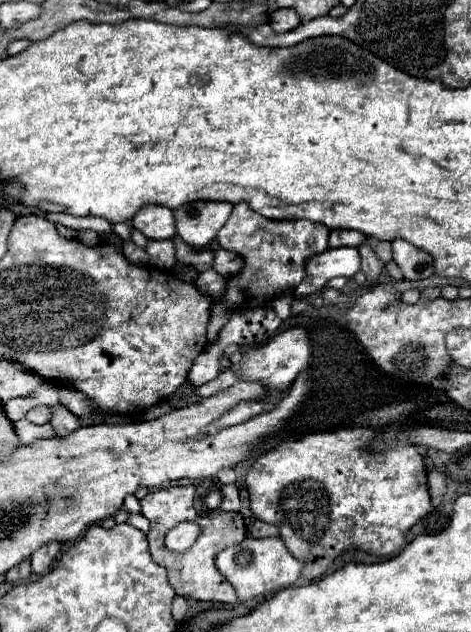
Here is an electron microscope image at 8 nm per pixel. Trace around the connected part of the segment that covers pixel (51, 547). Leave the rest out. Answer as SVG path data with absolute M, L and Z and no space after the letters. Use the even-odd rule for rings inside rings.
M48 543L48 545L40 547L38 551L34 551L34 555L30 557L32 573L34 575L44 575L52 567L58 551L60 551L60 543Z

